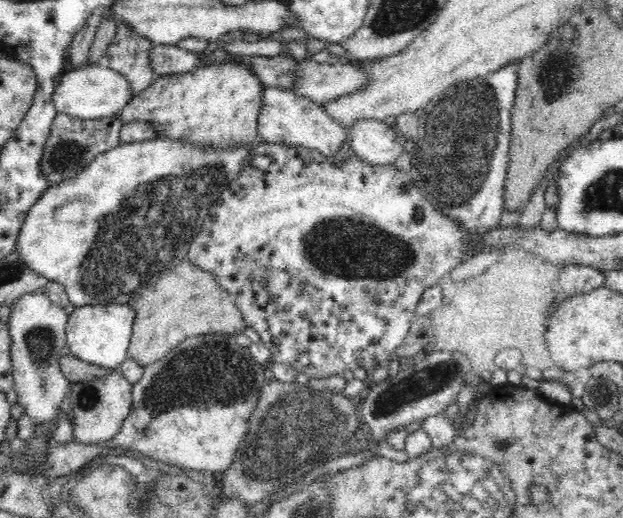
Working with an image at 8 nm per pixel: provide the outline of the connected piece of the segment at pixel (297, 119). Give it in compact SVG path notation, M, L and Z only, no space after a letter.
M263 86L258 113L258 137L268 143L303 145L317 149L324 157L332 157L336 151L340 151L348 136L346 130L336 120L332 120L322 106L290 89Z

